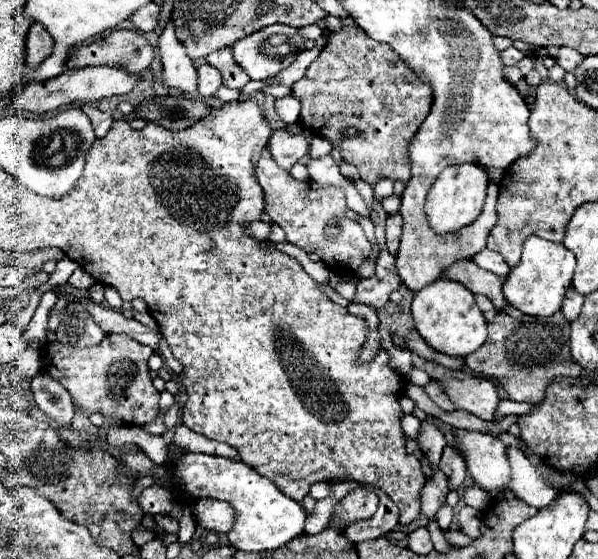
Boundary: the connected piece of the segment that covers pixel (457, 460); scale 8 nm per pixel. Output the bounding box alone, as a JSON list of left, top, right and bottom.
[440,445,466,491]

